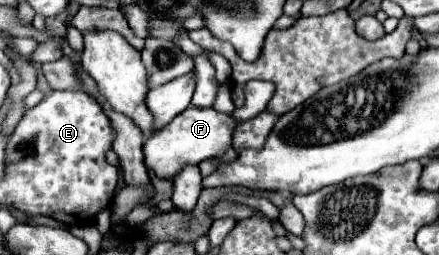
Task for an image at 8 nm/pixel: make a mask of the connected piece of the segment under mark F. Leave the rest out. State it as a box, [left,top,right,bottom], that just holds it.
[144,107,238,177]

